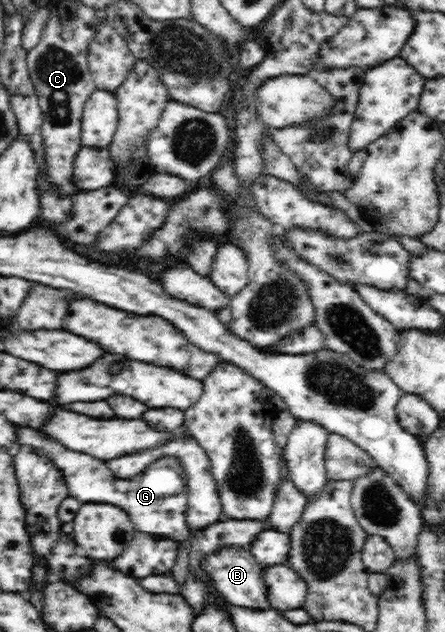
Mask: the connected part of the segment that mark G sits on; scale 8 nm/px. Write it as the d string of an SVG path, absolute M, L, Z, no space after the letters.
M16 427L20 445L33 446L39 454L48 457L62 471L70 497L79 502L108 502L120 506L124 512L128 512L132 525L136 526L138 532L154 534L154 537L175 540L177 543L189 540L192 536L192 530L184 519L188 505L188 487L187 476L179 458L164 456L131 479L122 479L100 459L68 450L60 443L44 437L38 429Z

